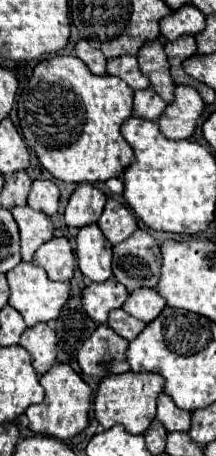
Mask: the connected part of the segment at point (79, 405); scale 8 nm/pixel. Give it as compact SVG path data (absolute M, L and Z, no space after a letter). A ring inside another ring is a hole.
M55 364L49 372L39 376L41 386L45 388L45 400L41 404L29 406L25 412L29 416L29 428L35 434L53 436L59 440L69 440L75 434L83 432L89 424L89 410L91 410L91 388L83 378L69 366L69 364Z

